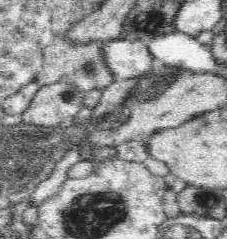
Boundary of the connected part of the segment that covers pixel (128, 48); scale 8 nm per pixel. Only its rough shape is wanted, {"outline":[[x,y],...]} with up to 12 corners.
{"outline":[[113,39],[103,63],[116,80],[146,74],[156,62],[142,41]]}

